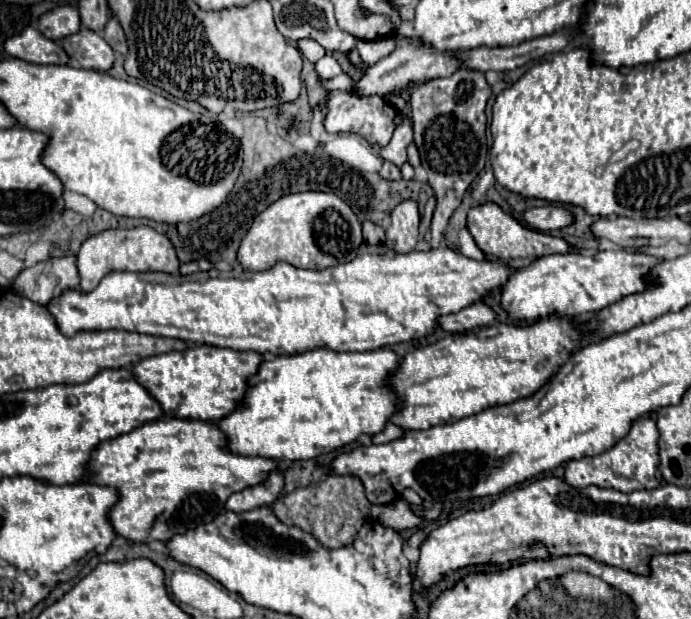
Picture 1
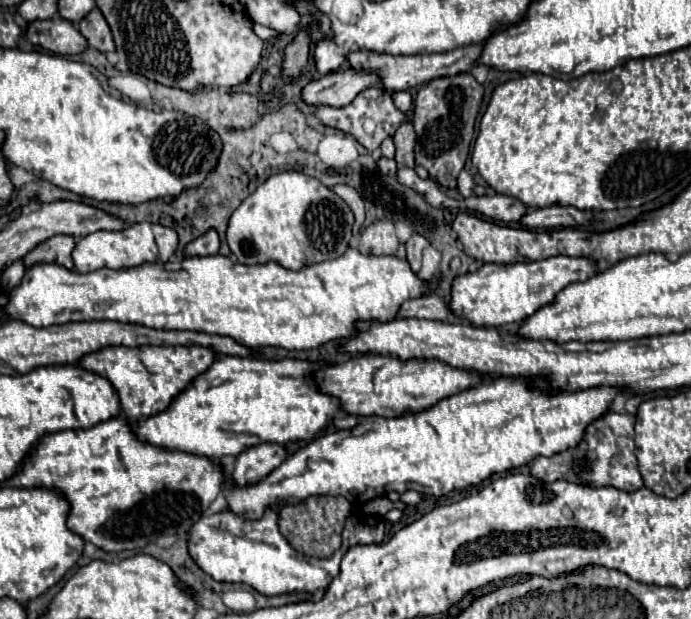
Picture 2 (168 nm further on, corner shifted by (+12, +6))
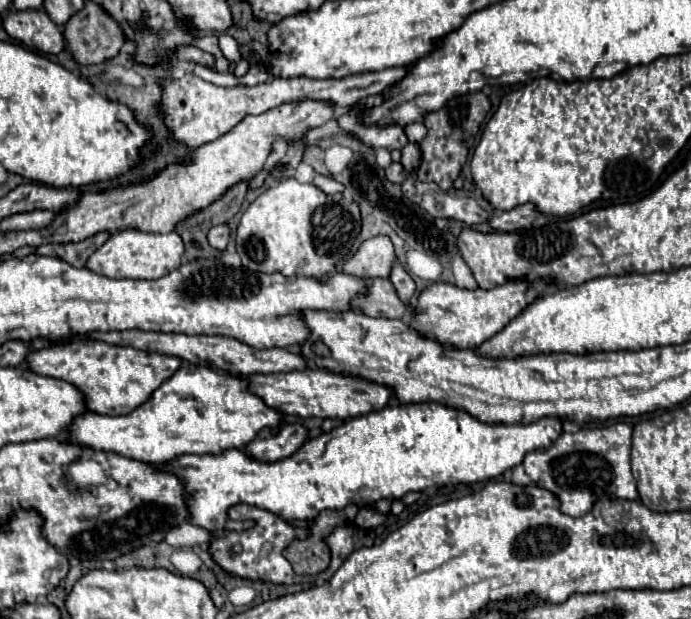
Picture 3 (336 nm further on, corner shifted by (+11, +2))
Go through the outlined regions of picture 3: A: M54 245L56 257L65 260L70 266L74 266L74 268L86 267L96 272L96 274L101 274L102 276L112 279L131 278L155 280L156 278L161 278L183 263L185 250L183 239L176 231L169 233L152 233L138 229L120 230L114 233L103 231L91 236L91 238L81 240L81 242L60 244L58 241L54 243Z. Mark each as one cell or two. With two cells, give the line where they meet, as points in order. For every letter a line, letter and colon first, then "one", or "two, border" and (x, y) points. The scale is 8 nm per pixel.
A: two, border (112, 233), (86, 260), (86, 266)

